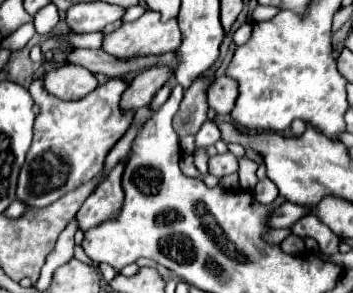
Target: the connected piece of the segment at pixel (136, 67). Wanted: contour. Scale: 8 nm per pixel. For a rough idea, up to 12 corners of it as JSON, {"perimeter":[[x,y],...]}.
{"perimeter":[[73,49],[67,61],[93,75],[125,77],[143,67],[177,67],[173,53],[119,61],[101,49]]}

